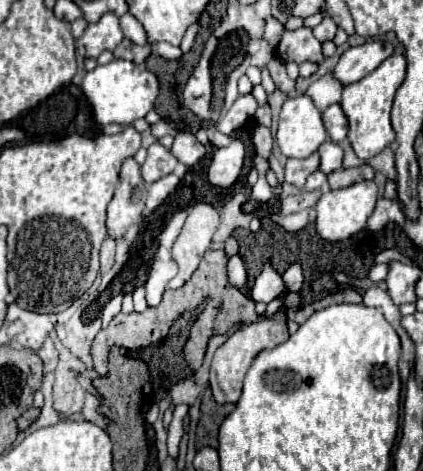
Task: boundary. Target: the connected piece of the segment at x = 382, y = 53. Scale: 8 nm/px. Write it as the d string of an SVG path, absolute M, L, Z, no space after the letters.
M366 41L358 47L350 47L340 57L334 69L334 77L342 85L360 81L364 75L374 71L392 53L394 53L394 47L388 41Z

